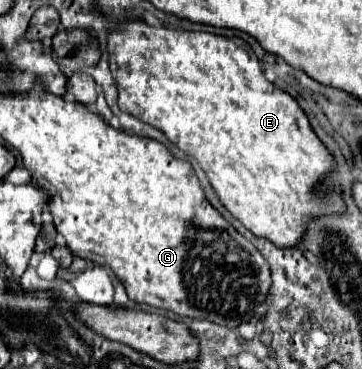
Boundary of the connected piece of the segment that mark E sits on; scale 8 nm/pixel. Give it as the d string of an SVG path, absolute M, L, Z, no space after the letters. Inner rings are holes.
M123 19L109 29L107 53L111 75L119 89L119 109L161 129L173 143L169 152L178 159L181 152L185 153L188 158L184 161L190 163L195 175L205 171L223 207L253 235L267 237L281 247L297 245L311 217L343 211L339 195L327 199L313 197L313 187L335 165L331 153L313 133L297 101L263 77L259 59L241 37L185 31L173 25L155 27L143 19Z

